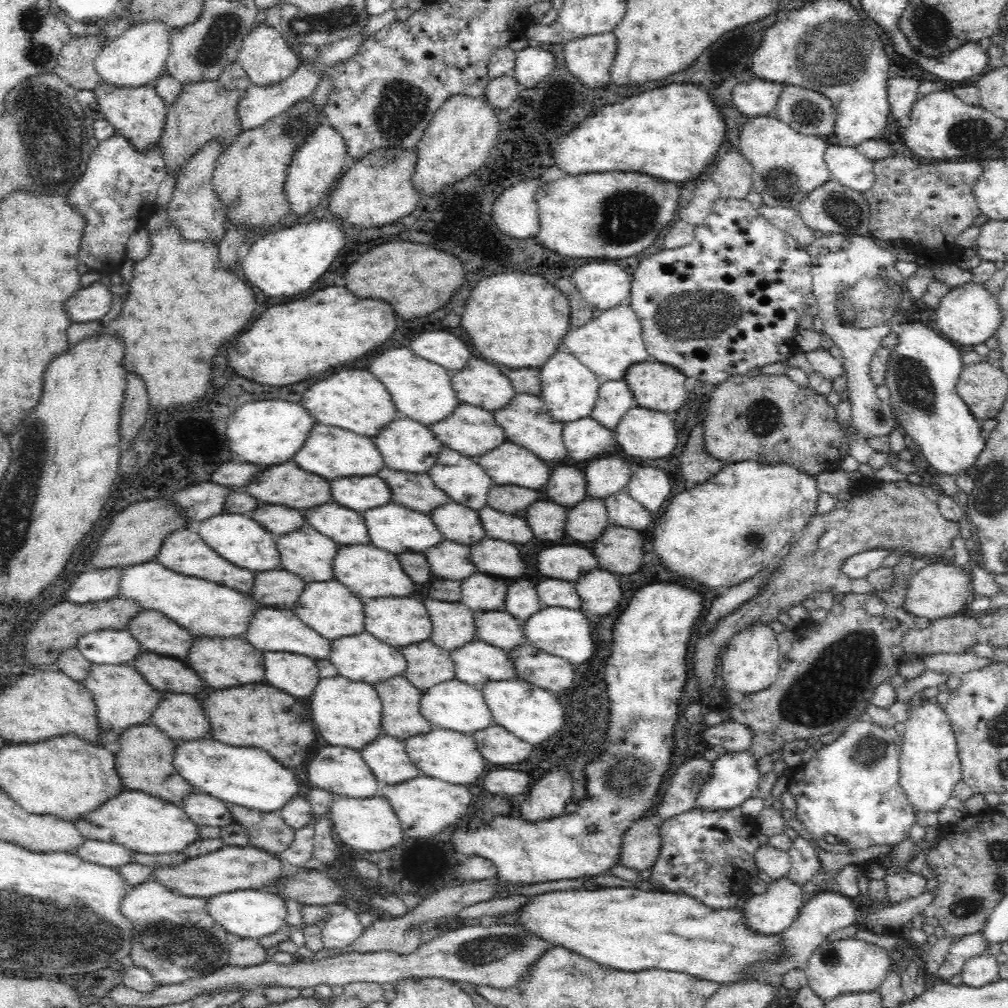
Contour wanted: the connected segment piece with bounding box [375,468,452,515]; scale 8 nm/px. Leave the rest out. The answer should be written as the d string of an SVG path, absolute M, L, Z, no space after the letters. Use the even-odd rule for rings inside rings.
M382 468L375 474L389 488L392 503L406 506L416 512L428 515L438 505L452 502L435 486L427 473L400 472Z

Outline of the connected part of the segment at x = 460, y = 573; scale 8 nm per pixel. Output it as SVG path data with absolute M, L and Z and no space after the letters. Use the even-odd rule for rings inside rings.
M444 539L442 544L427 548L424 552L432 574L436 574L441 579L457 581L470 576L470 572L477 571L470 560L470 554L470 545L454 544L448 539Z

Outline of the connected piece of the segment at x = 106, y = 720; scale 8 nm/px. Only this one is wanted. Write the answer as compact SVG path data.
M91 664L86 678L81 683L90 691L95 706L95 720L97 720L97 732L99 732L100 745L112 747L118 742L121 732L129 726L149 724L151 712L158 704L161 691L152 688L143 676L138 674L130 664Z

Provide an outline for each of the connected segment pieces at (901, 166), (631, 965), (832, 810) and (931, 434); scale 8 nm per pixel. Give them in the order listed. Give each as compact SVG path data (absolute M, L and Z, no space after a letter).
M888 156L884 160L875 161L873 164L875 174L872 188L861 193L863 200L868 203L870 211L869 233L878 240L910 239L912 249L917 256L929 255L933 265L948 264L954 265L960 262L962 248L953 242L957 236L978 217L979 209L973 196L971 186L979 175L981 168L973 162L925 162L918 161L912 156Z
M618 886L600 888L597 890L587 890L584 888L580 888L580 890L558 890L558 892L544 892L544 894L528 896L528 900L524 902L524 906L522 906L522 908L517 908L516 911L518 914L515 916L513 924L519 926L519 928L523 928L523 932L527 932L527 934L542 939L543 942L547 942L552 947L560 946L570 952L574 952L574 954L584 956L584 958L587 958L600 966L611 968L612 970L640 972L642 970L657 968L658 970L668 972L684 973L699 979L711 980L720 984L730 984L743 980L743 978L734 978L734 976L738 976L738 968L742 968L742 964L750 964L750 960L764 960L768 957L770 957L770 959L775 959L779 955L779 946L777 946L777 942L779 941L778 934L774 934L774 936L760 936L759 934L755 934L755 932L746 928L740 910L711 910L711 908L702 904L699 900L687 895L638 888L618 888Z
M858 719L843 729L841 735L816 752L810 762L801 764L794 776L788 776L788 789L797 803L795 815L804 824L820 848L828 853L854 853L871 846L896 846L910 838L915 809L901 786L901 758L896 735L870 719Z
M910 320L900 324L896 336L898 336L898 342L896 342L894 350L889 352L889 361L884 376L884 383L891 394L889 403L894 417L903 433L908 434L920 452L924 454L926 462L936 471L954 477L956 473L961 473L974 462L978 453L983 449L985 436L980 425L956 392L955 382L964 367L962 355L958 348L948 343L940 334L936 334L932 328L920 323L919 320L916 322Z

